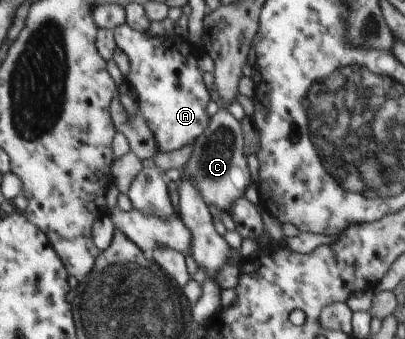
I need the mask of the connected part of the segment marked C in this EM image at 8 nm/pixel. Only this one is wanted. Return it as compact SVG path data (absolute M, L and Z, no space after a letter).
M219 109L211 117L204 133L194 140L192 154L180 170L182 175L193 182L207 206L214 205L228 213L233 203L242 198L246 188L254 183L246 156L241 123L228 110Z

